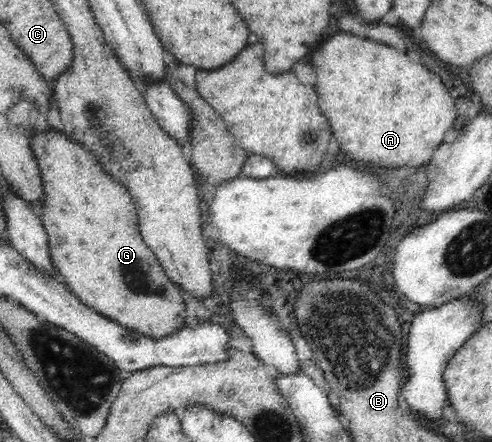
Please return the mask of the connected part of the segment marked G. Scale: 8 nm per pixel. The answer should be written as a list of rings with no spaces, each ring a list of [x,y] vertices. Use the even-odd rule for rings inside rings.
[[[33,127],[29,136],[43,186],[43,203],[37,207],[37,213],[47,232],[51,262],[63,276],[68,289],[83,305],[114,320],[121,327],[153,339],[161,339],[163,335],[175,333],[179,327],[183,327],[189,321],[185,292],[167,278],[155,252],[143,241],[137,208],[124,184],[109,175],[91,152],[69,139],[64,132],[56,131],[53,127],[47,131]]]

